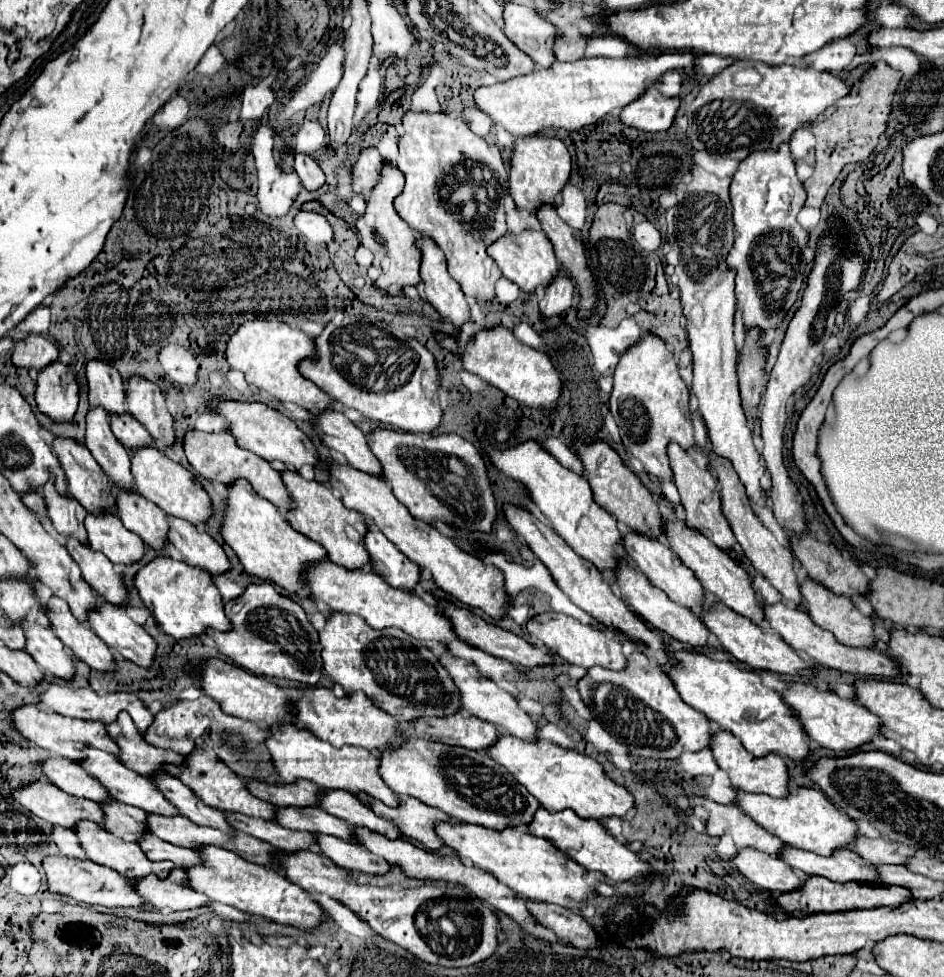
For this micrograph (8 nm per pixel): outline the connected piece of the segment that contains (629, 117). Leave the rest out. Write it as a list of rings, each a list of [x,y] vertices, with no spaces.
[[[647,89],[643,95],[639,95],[635,101],[619,111],[619,121],[627,127],[635,127],[641,131],[667,131],[673,123],[677,107],[677,97],[669,99],[655,89]]]

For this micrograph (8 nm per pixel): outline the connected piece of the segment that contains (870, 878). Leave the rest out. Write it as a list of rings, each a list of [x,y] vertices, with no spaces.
[[[785,845],[779,859],[789,863],[797,871],[803,871],[807,875],[821,875],[837,883],[877,883],[875,867],[871,863],[865,863],[857,853],[849,849],[835,849],[831,855],[817,855]]]

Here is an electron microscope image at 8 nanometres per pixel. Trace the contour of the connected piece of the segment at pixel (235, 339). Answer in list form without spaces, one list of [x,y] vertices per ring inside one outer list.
[[[253,317],[241,323],[237,331],[231,335],[231,339],[227,341],[225,355],[227,363],[245,375],[247,383],[265,389],[275,399],[293,401],[299,407],[309,409],[313,413],[325,411],[333,405],[327,393],[323,393],[315,383],[311,383],[297,371],[297,363],[313,355],[313,339],[305,335],[301,329],[293,329],[283,321],[267,321]]]

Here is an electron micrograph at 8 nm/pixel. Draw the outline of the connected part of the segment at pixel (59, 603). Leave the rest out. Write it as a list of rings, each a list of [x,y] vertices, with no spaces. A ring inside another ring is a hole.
[[[51,595],[45,603],[45,617],[49,621],[49,627],[53,633],[73,651],[73,655],[81,661],[85,661],[91,669],[97,671],[111,671],[113,669],[113,653],[109,647],[91,631],[89,625],[81,623],[69,609],[69,605],[57,597]]]

